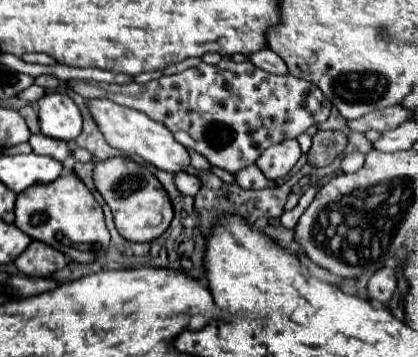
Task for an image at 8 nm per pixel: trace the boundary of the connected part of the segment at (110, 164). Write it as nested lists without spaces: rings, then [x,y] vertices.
[[[111,157],[97,161],[93,169],[93,181],[105,203],[111,207],[117,231],[127,241],[153,241],[157,239],[173,219],[173,207],[167,191],[159,179],[145,167],[127,157]]]

